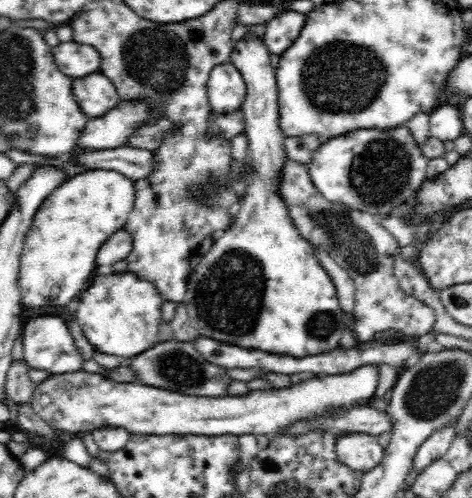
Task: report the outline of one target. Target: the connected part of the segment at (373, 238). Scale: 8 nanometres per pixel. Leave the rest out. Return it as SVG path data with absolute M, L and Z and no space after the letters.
M286 156L283 160L283 183L280 184L280 192L283 192L283 200L286 201L287 211L291 220L298 229L300 236L304 237L312 247L312 250L325 250L336 263L340 263L355 284L355 306L352 314L352 330L357 341L372 342L378 332L386 330L398 330L408 335L408 338L416 339L435 328L434 309L416 297L403 291L400 283L394 275L396 254L399 242L388 229L380 226L377 216L345 206L342 203L332 203L323 198L313 186L309 175L308 165L292 160Z

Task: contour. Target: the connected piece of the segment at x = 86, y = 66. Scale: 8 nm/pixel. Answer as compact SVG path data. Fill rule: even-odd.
M73 41L60 43L53 48L53 54L60 71L73 80L99 72L100 54L88 45Z

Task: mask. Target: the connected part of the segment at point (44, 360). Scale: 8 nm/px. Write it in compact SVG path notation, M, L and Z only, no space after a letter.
M37 316L25 321L22 336L23 359L30 368L48 370L51 374L72 373L86 366L86 361L76 347L74 336L68 329L68 318L62 316Z

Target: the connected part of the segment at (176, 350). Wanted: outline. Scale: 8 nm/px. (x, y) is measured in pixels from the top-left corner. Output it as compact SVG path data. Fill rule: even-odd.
M158 340L148 350L132 359L122 360L121 365L129 368L136 383L194 396L224 396L230 377L228 369L204 360L202 353L190 341Z

